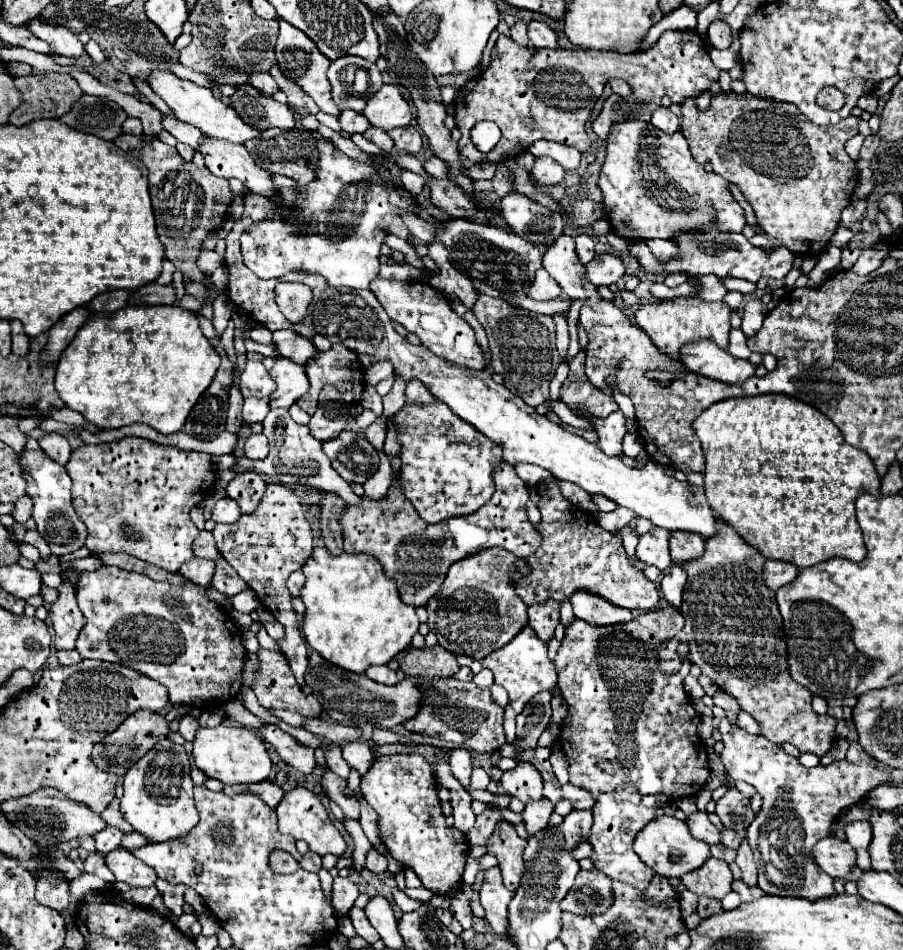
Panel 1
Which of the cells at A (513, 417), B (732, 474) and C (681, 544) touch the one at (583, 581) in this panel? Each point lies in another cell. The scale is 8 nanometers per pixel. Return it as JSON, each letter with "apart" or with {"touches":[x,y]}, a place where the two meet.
{"A":{"touches":[601,525]},"B":"apart","C":"apart"}

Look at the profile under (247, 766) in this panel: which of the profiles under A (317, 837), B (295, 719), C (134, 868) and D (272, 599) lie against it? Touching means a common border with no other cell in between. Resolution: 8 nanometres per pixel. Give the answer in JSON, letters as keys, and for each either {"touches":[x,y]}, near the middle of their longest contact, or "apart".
{"A":"apart","B":"apart","C":"apart","D":"apart"}

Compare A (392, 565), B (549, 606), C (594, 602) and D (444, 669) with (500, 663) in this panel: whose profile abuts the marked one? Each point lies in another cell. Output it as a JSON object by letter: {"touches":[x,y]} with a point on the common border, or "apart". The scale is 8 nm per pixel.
{"A":"apart","B":{"touches":[537,634]},"C":"apart","D":"apart"}

